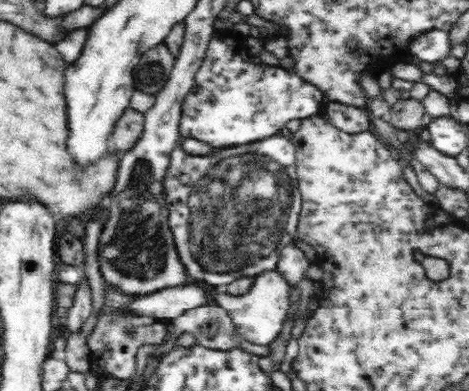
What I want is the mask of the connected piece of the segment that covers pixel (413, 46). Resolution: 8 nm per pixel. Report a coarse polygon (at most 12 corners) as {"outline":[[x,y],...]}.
{"outline":[[429,29],[406,43],[417,61],[439,63],[451,44],[444,29]]}

